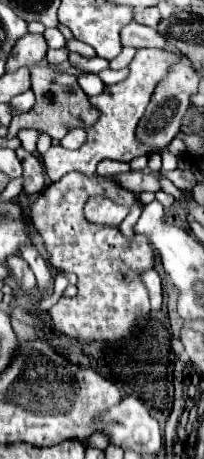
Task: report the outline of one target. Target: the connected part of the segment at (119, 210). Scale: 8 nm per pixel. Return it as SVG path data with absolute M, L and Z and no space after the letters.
M104 195L90 197L84 207L84 215L86 215L88 223L108 225L108 227L118 227L124 221L124 217L128 215L128 211L130 211L130 207L120 205Z

